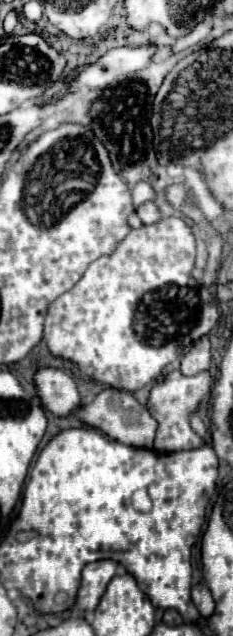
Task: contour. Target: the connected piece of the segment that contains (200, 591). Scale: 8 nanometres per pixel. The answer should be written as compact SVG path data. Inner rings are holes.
M203 582L197 584L197 586L191 590L191 600L193 600L193 604L197 606L197 610L199 610L201 616L209 618L209 616L213 614L215 602L213 602L213 596L209 594L209 588L207 588Z

